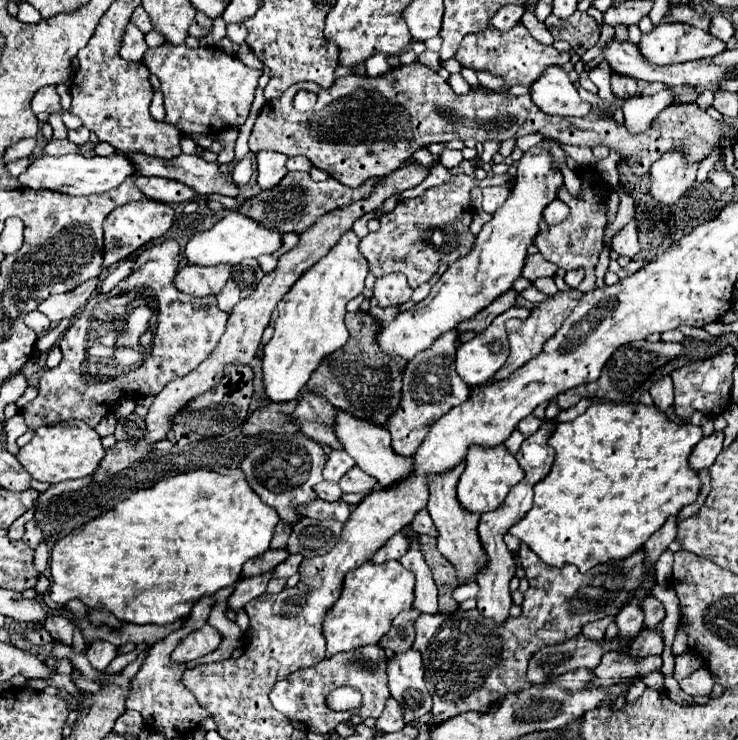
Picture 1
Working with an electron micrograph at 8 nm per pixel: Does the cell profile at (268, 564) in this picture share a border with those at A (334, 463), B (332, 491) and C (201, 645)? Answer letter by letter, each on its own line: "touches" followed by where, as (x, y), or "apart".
A: apart
B: apart
C: apart

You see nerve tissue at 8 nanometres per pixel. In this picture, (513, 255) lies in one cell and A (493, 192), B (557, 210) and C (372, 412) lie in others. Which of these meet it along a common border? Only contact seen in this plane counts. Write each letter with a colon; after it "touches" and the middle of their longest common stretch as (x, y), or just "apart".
A: touches (504, 201)
B: touches (546, 207)
C: touches (383, 351)

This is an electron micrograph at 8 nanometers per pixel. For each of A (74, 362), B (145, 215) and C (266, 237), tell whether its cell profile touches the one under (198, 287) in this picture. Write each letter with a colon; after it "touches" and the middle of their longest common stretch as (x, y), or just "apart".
A: touches (183, 292)
B: apart
C: touches (208, 265)

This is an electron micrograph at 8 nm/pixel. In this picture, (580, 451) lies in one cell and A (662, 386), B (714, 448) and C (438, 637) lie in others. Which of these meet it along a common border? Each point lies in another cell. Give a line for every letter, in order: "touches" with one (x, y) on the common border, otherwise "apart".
A: touches (659, 408)
B: touches (691, 454)
C: touches (572, 563)

